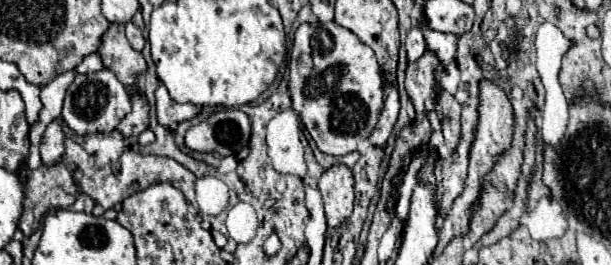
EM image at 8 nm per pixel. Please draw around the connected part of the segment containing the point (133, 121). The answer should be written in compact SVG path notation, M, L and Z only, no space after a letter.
M137 94L137 96L131 98L131 102L133 102L133 110L117 126L117 130L125 138L137 138L141 132L145 132L149 128L149 104L147 104L147 98Z

